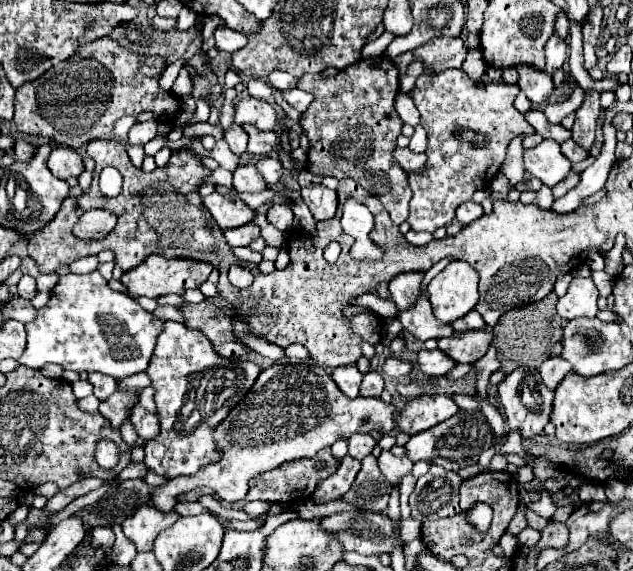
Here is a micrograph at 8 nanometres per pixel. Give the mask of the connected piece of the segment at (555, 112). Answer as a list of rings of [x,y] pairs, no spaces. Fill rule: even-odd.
[[[576,88],[576,90],[570,94],[568,100],[564,100],[564,102],[550,102],[550,104],[544,108],[544,114],[546,114],[546,118],[548,118],[550,122],[560,124],[560,120],[562,120],[564,116],[568,116],[568,114],[572,114],[572,112],[576,112],[576,110],[580,108],[582,100],[584,100],[584,90],[582,90],[582,88]]]

